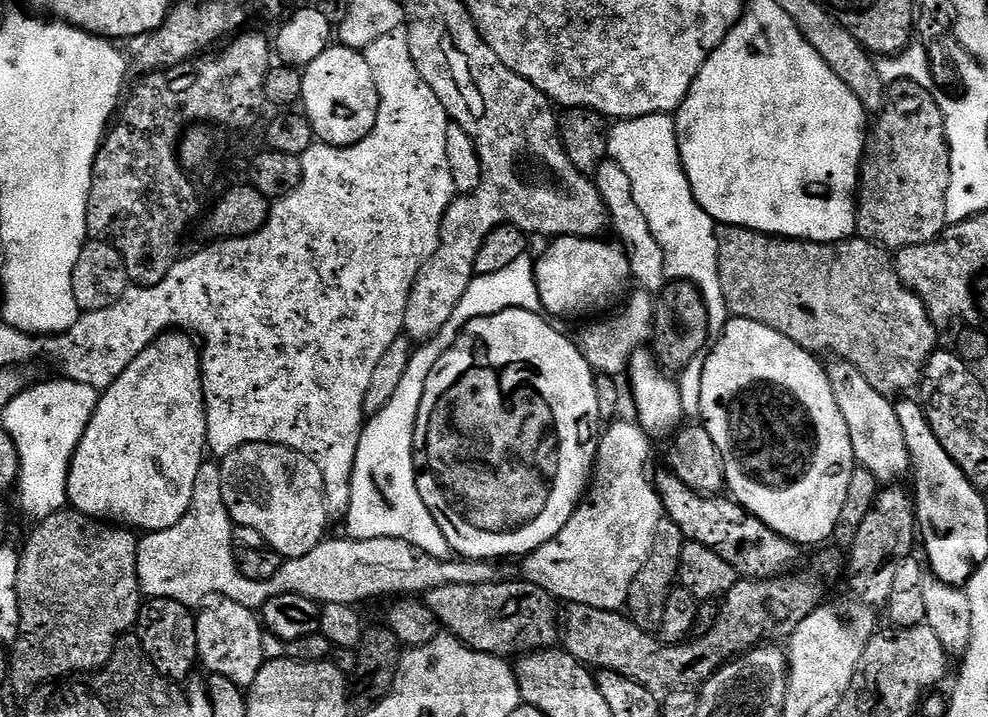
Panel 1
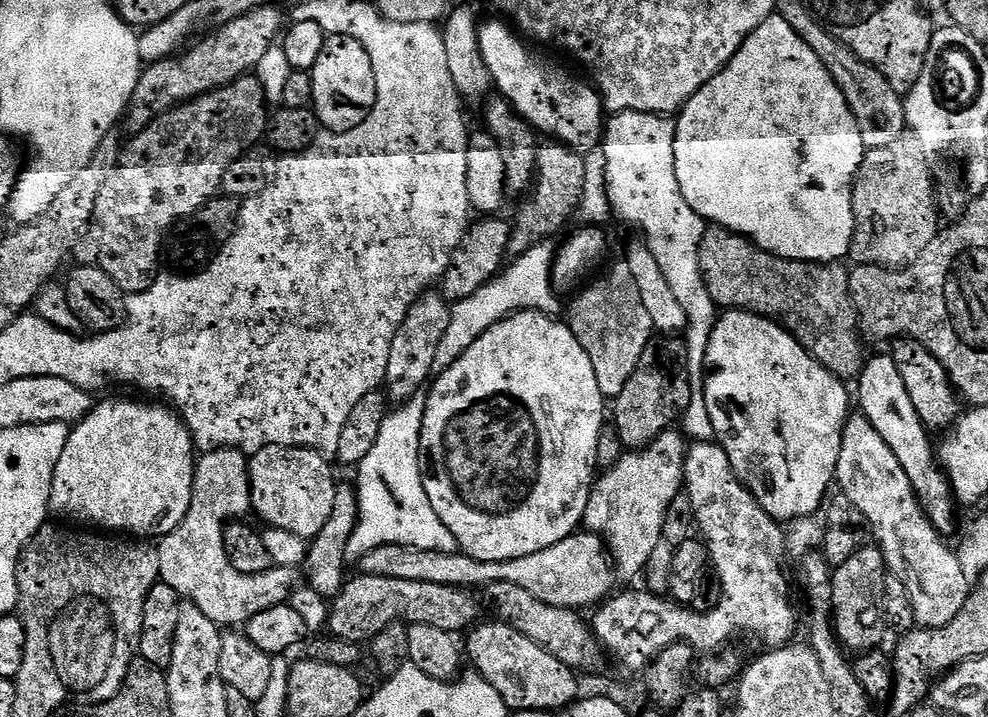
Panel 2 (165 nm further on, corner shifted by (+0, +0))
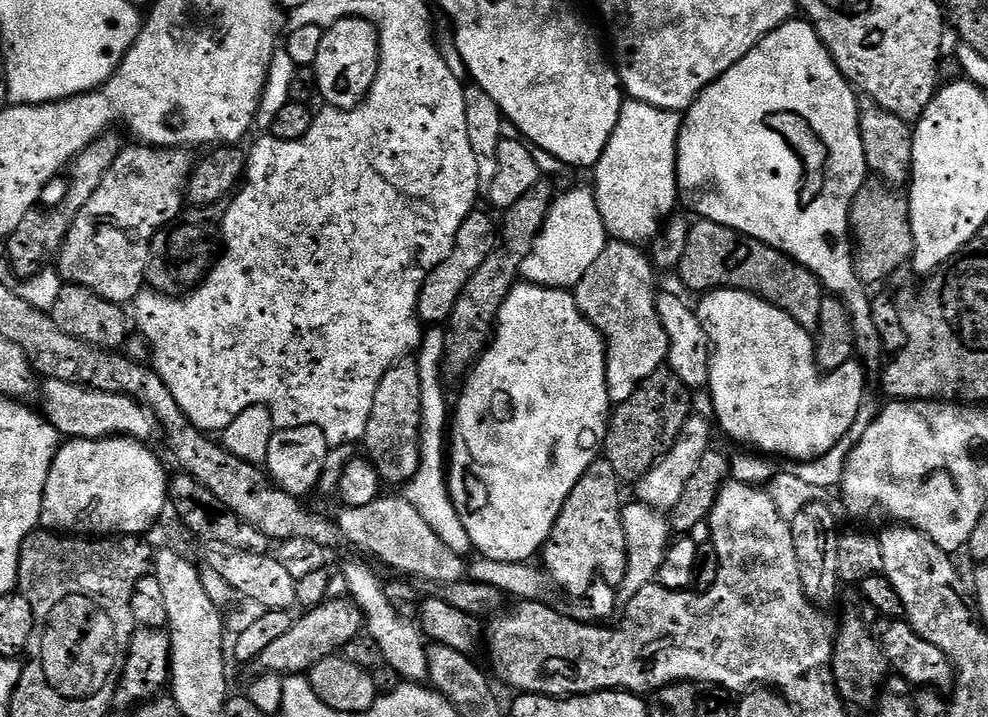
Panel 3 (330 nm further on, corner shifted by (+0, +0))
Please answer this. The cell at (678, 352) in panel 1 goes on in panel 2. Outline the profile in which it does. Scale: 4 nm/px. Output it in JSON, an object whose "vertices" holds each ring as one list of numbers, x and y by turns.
{"vertices":[[664,334,653,339,638,362,638,370,630,374,626,390,615,397,610,412,616,415,614,427,622,438,625,449,645,448,654,438,669,431,683,417,691,405,690,366,688,345,679,335]]}

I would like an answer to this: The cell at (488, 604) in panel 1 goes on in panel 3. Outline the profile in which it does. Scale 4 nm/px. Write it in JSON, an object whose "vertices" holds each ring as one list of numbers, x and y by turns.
{"vertices":[[329,598,317,608,307,609,301,620,300,617,293,619,290,630,286,630,284,637,277,638,267,650,262,650,259,667,285,678,299,676,308,673,315,664,322,662,322,658,343,650,350,638,361,635,366,628,359,606,350,598,343,599]]}

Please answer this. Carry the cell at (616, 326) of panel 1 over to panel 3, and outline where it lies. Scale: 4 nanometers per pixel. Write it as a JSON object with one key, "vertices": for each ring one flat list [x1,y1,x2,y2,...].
{"vertices":[[612,240,574,289,578,310,600,331,600,337,604,340,606,390,613,405,626,402,626,398,630,398,630,394,634,394,634,390,638,390,638,386,646,382,646,378,650,378,650,374,665,367,668,358,666,330,662,330,662,318,658,318,656,309,657,273,654,271,653,261,640,252,643,251,635,244,628,244,625,240]]}

